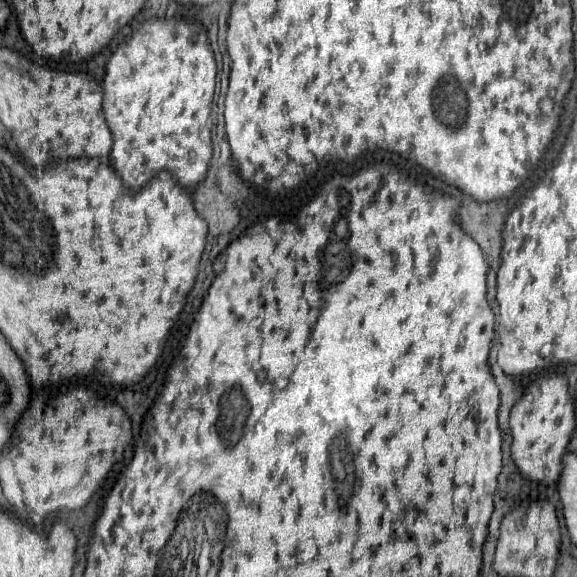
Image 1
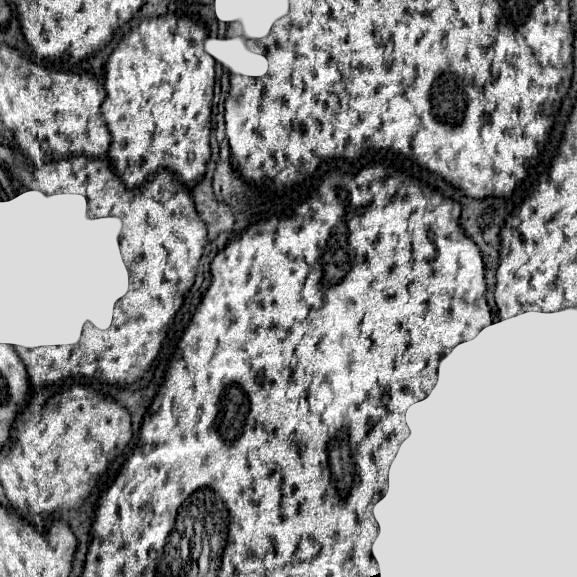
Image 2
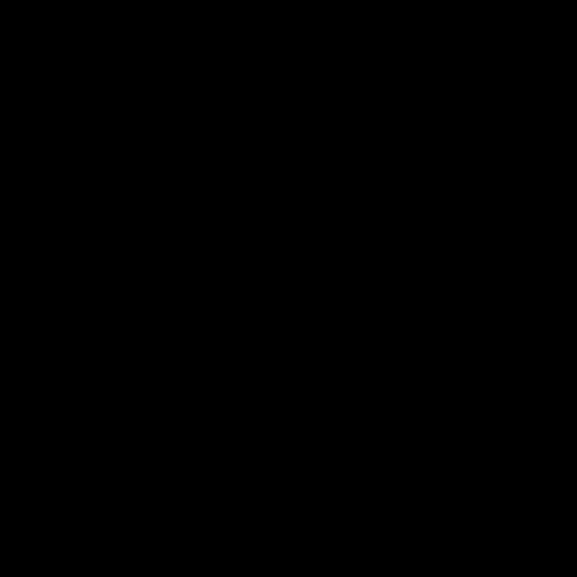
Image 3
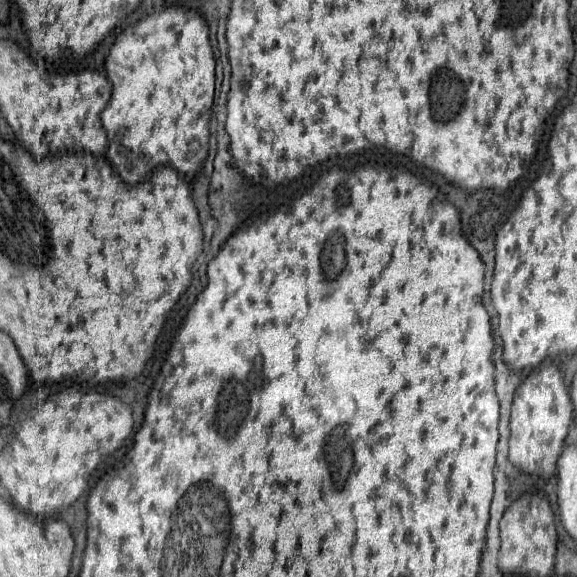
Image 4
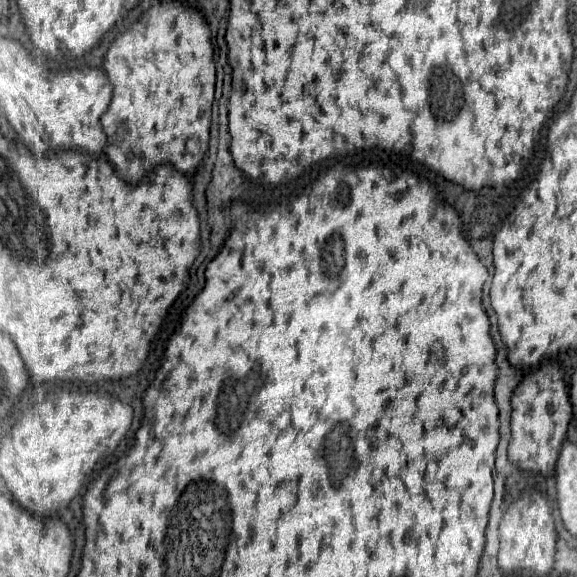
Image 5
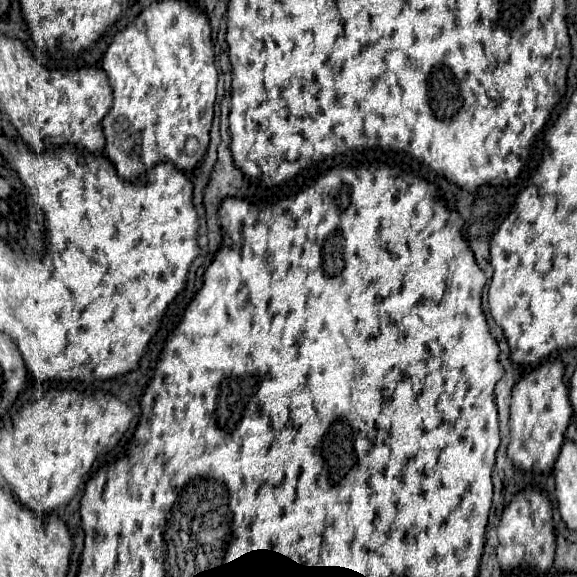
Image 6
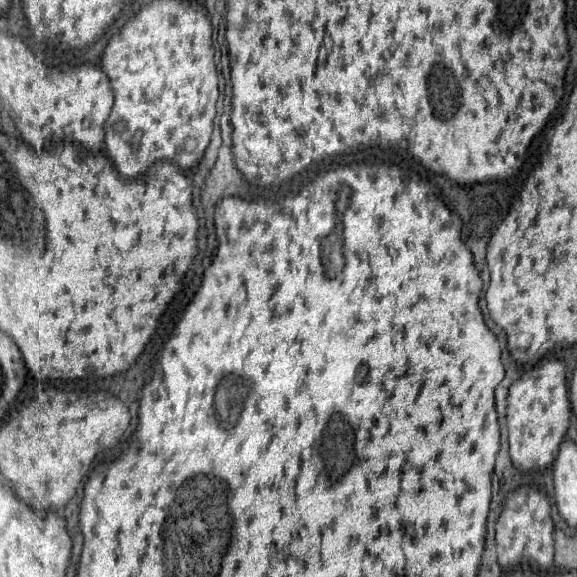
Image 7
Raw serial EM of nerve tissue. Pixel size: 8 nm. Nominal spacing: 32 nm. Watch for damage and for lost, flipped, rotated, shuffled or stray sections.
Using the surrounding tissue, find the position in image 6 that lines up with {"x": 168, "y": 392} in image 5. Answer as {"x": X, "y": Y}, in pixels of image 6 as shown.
{"x": 168, "y": 392}

